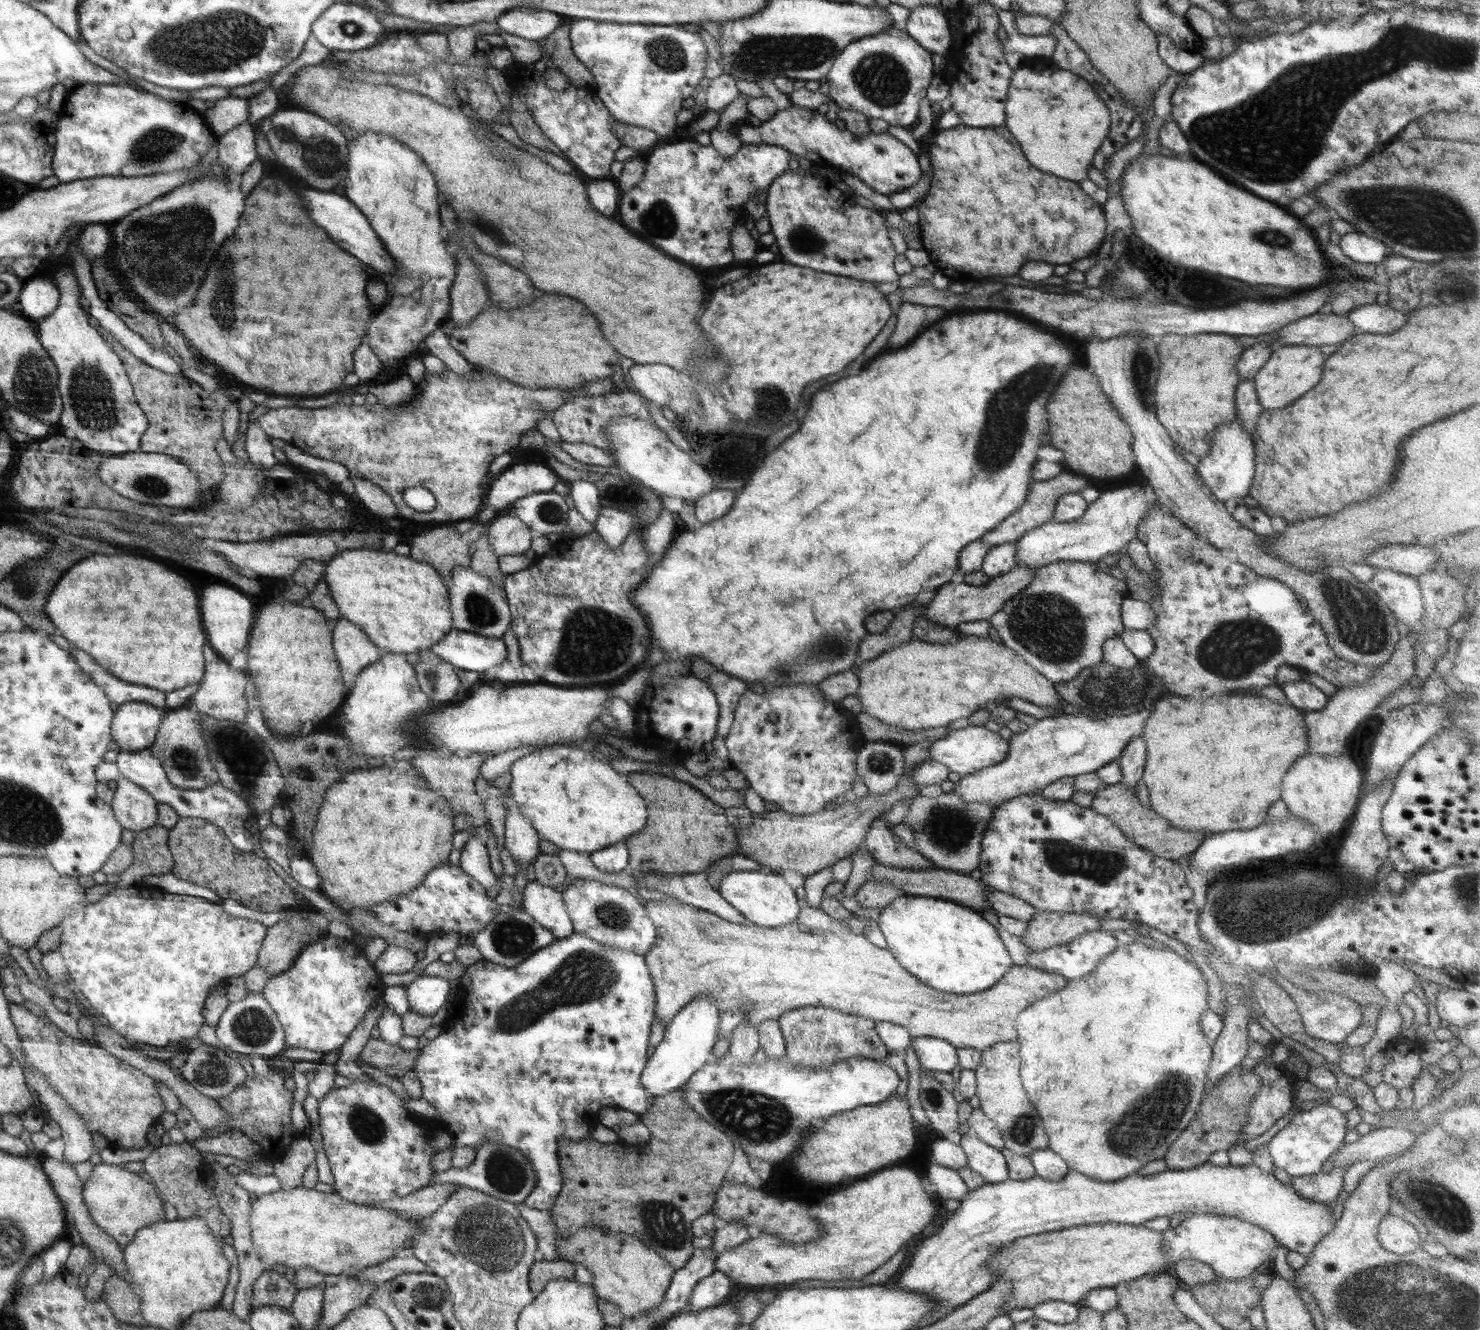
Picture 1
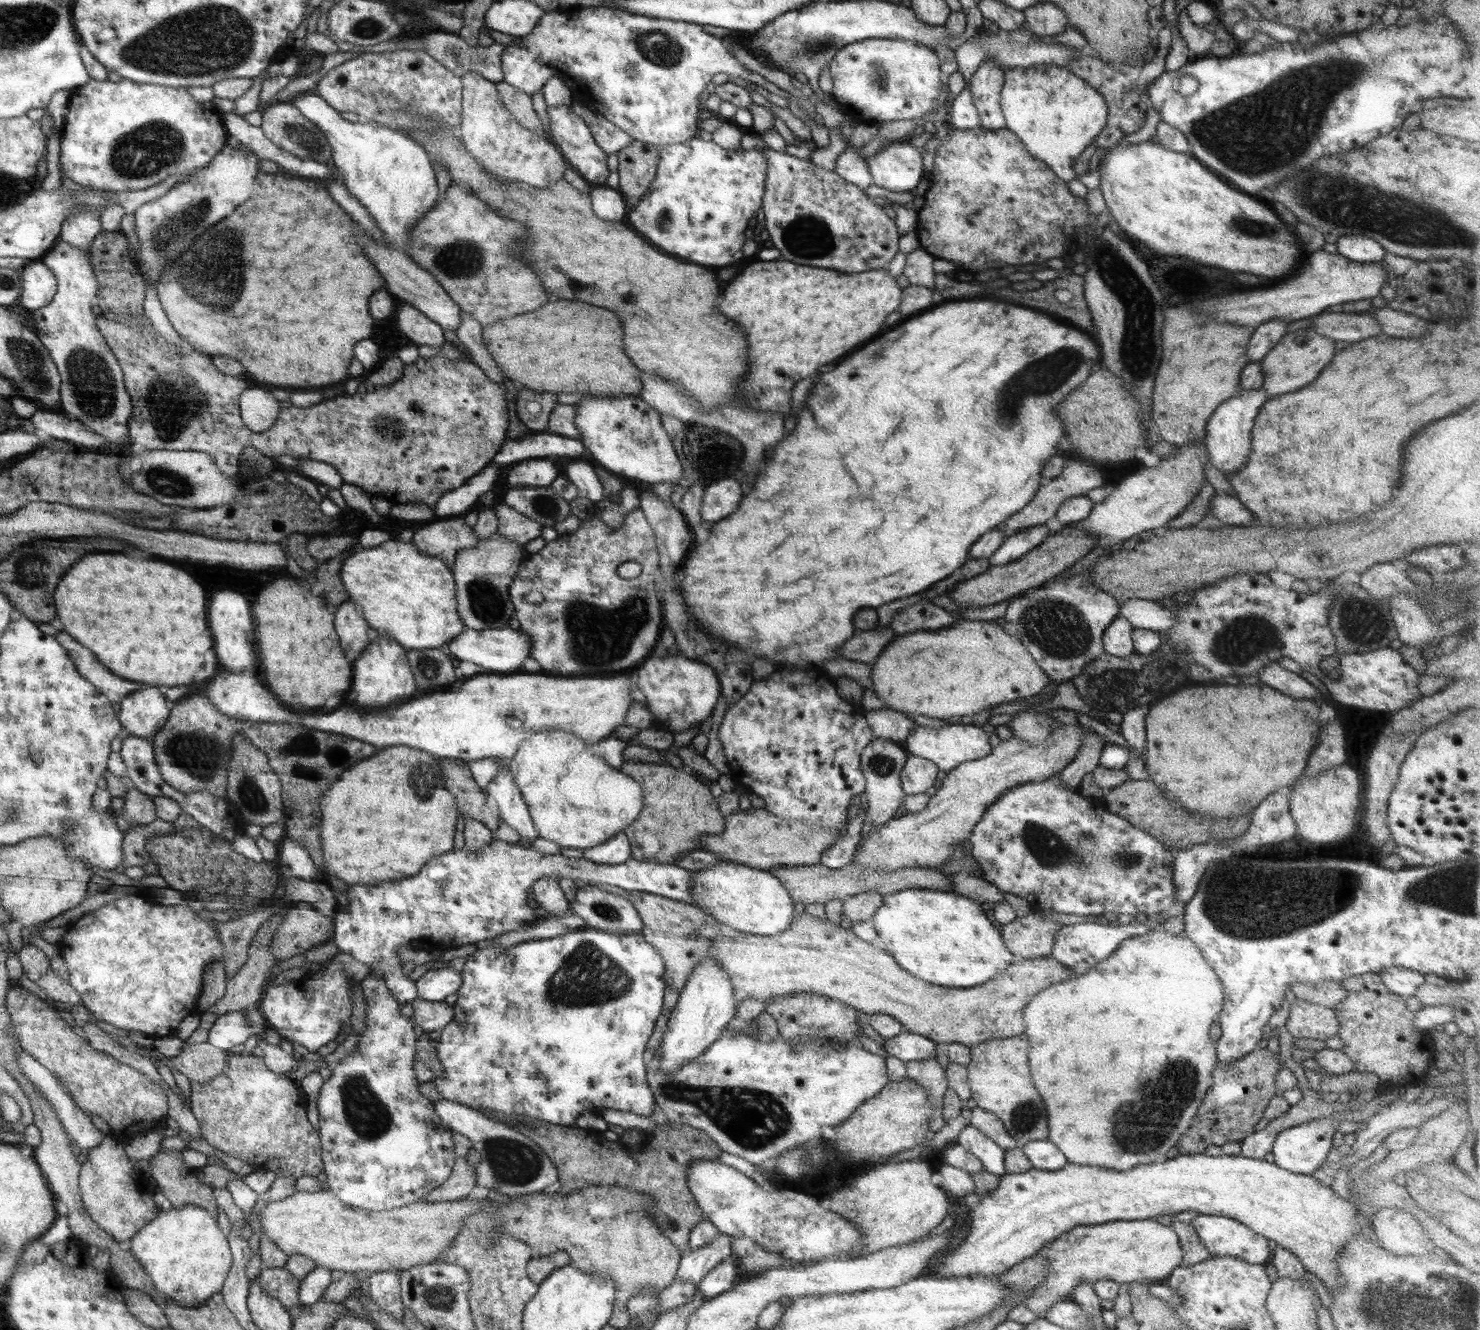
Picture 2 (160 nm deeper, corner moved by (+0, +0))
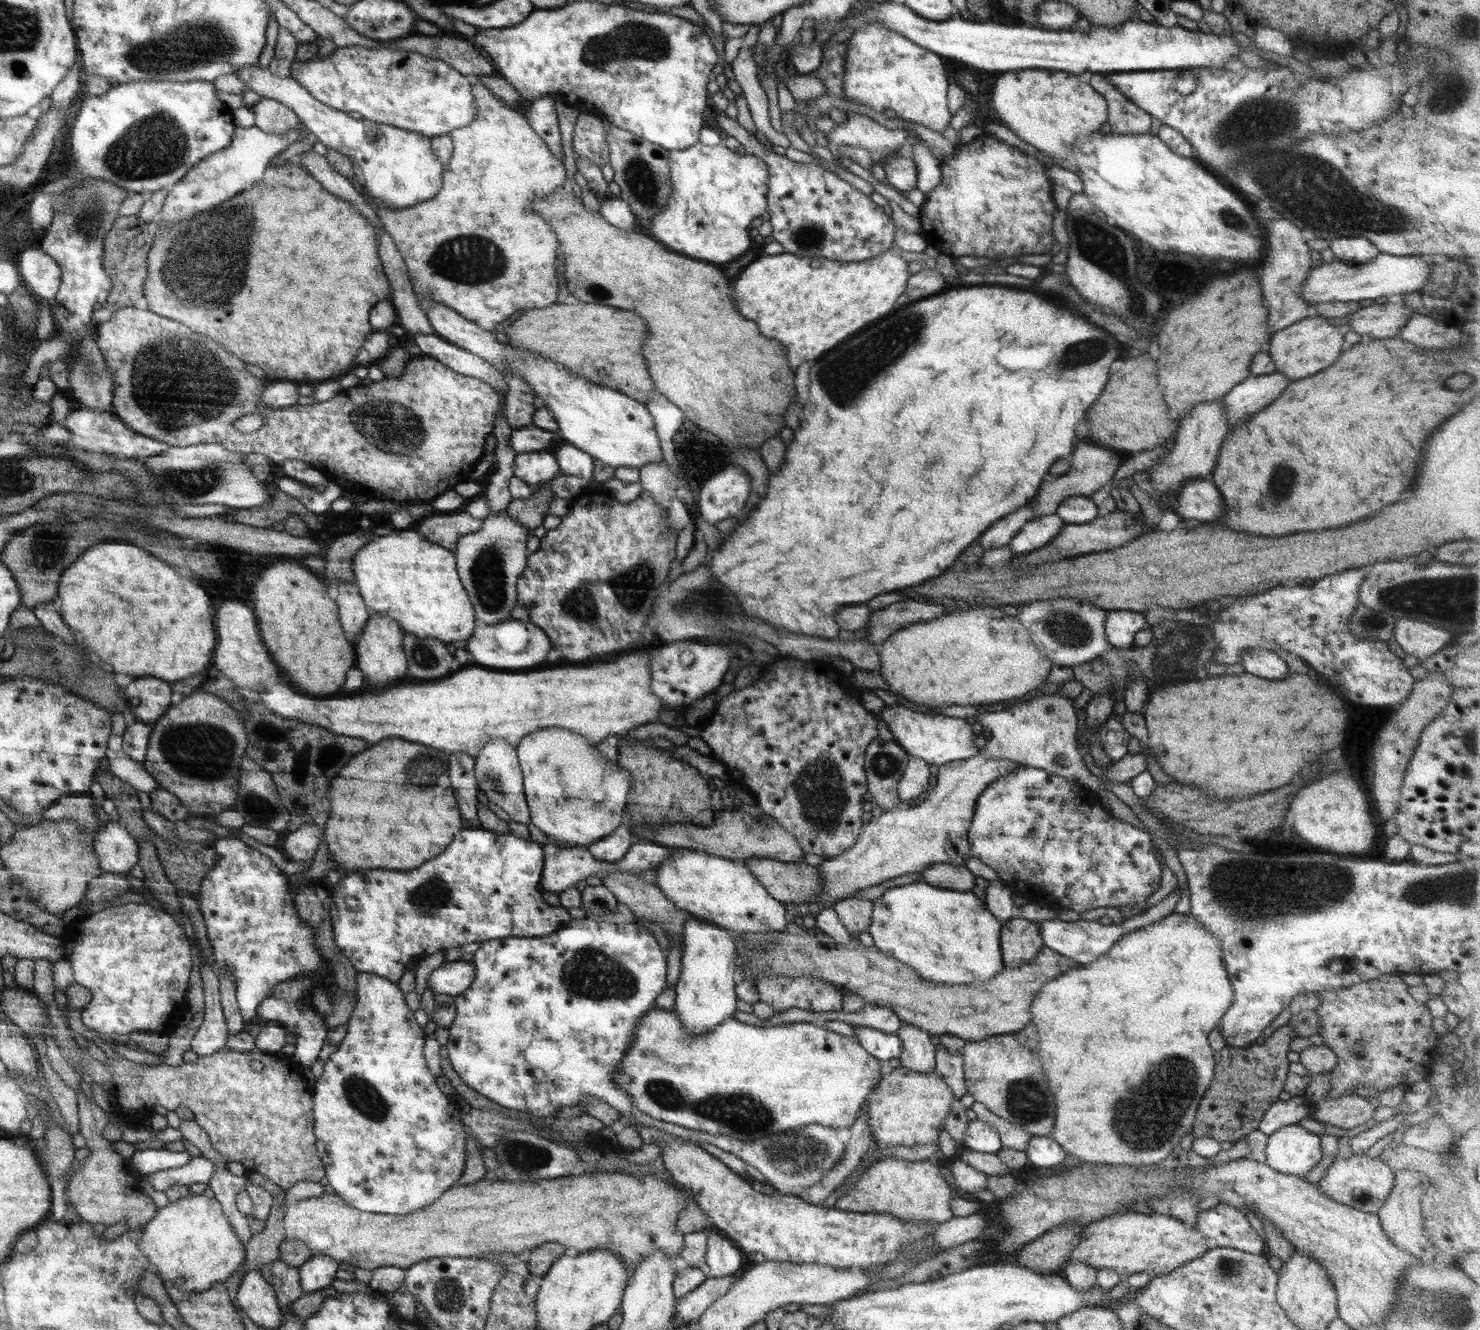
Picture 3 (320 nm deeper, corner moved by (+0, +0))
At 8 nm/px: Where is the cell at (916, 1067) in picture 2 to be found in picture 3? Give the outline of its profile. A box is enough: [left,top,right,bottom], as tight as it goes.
[896,1023,935,1071]

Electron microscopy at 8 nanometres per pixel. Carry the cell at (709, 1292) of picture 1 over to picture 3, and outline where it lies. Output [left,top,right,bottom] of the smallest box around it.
[705,1230,742,1277]

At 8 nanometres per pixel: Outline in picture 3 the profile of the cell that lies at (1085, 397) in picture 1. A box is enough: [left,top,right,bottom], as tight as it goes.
[1084,353,1179,456]

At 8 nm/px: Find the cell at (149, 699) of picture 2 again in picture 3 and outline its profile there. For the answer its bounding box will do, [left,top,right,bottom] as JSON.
[122,676,173,725]

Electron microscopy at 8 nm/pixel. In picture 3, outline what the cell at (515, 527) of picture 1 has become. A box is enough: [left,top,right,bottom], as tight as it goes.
[508,480,557,532]

